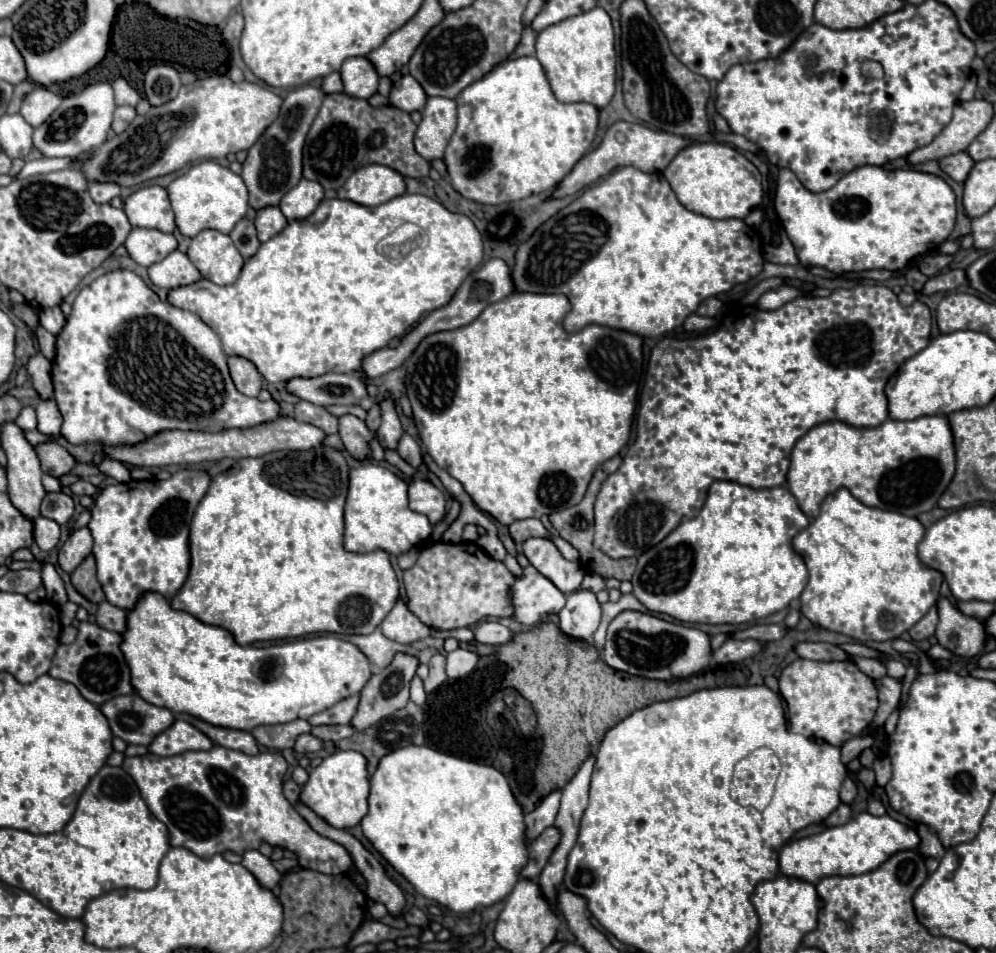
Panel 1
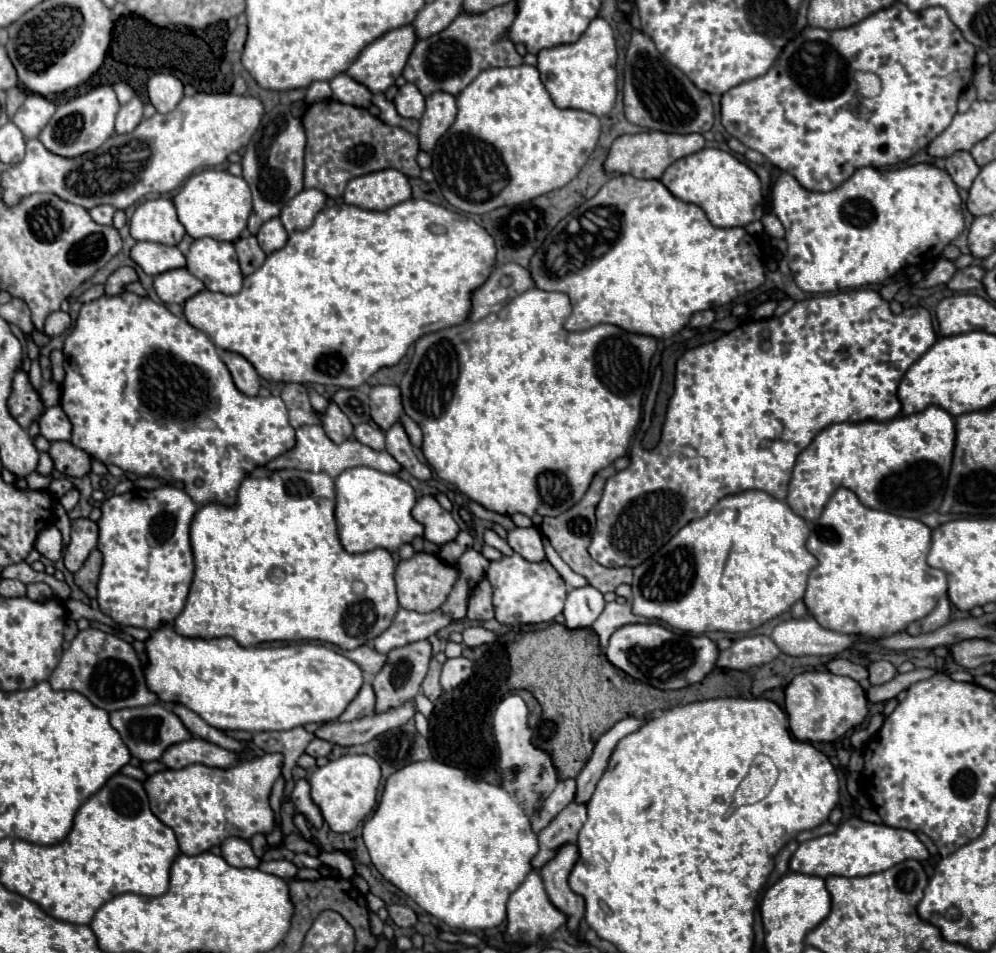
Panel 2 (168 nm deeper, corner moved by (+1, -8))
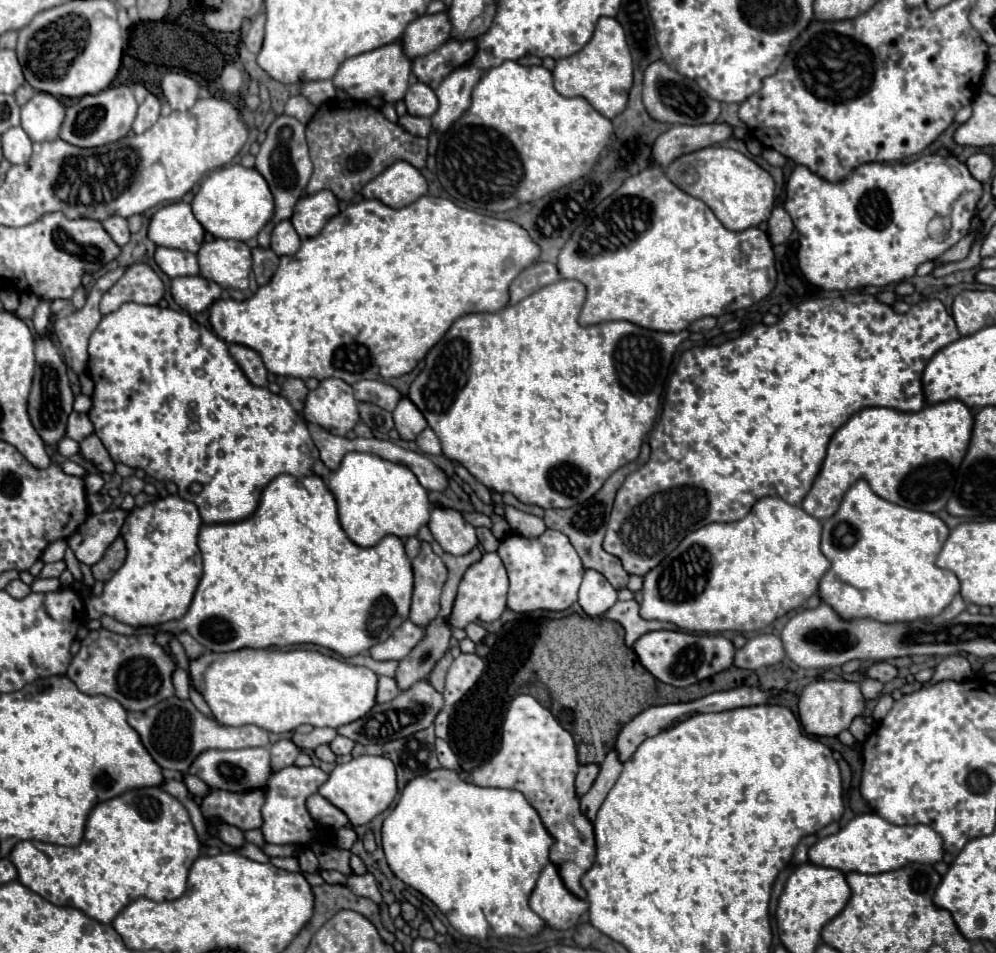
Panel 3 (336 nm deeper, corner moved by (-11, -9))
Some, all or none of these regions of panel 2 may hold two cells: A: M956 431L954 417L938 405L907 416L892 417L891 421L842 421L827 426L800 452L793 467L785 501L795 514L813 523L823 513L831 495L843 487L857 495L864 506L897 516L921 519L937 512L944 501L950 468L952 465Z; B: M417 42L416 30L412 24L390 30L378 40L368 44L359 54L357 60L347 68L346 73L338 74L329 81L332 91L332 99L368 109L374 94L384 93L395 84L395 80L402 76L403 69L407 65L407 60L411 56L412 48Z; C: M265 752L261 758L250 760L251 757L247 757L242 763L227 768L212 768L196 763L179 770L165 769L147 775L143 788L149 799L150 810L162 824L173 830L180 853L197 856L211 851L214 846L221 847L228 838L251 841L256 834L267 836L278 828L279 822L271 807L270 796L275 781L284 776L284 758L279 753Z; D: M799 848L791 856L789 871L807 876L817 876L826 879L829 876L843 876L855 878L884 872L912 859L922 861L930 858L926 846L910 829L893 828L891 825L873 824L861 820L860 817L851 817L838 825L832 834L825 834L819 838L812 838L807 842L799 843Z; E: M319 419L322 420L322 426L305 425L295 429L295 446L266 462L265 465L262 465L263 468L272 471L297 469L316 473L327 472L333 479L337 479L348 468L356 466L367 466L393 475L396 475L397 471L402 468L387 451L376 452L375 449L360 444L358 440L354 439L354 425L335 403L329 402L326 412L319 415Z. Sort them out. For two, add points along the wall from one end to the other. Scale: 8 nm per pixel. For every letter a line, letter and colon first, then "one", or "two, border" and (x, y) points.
A: one
B: two, border (346, 73), (360, 81), (373, 94)
C: one
D: one
E: two, border (322, 426), (322, 430), (326, 435), (336, 443), (352, 438)

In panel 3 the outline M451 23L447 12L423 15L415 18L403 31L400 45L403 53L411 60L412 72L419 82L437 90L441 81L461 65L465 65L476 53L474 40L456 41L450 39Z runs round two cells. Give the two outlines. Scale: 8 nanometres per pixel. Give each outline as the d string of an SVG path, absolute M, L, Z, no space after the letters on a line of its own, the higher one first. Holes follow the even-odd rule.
M447 12L415 18L403 31L400 45L409 60L424 57L447 42L451 23Z
M449 38L435 51L411 60L411 69L419 82L437 90L451 71L468 63L475 53L474 40L456 41Z

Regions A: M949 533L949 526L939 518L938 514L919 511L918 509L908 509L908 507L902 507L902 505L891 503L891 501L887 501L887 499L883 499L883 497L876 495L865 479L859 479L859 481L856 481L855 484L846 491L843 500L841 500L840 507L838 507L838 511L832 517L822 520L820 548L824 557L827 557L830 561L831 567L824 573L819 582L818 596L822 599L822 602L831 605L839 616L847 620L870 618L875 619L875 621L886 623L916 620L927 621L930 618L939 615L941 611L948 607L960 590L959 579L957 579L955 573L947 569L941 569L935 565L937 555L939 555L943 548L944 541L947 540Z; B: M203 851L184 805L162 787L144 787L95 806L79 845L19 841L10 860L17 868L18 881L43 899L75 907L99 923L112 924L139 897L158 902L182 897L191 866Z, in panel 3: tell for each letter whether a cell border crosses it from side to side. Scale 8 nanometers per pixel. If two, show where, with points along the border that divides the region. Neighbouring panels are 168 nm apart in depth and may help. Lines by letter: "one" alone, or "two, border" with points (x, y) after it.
A: one
B: one

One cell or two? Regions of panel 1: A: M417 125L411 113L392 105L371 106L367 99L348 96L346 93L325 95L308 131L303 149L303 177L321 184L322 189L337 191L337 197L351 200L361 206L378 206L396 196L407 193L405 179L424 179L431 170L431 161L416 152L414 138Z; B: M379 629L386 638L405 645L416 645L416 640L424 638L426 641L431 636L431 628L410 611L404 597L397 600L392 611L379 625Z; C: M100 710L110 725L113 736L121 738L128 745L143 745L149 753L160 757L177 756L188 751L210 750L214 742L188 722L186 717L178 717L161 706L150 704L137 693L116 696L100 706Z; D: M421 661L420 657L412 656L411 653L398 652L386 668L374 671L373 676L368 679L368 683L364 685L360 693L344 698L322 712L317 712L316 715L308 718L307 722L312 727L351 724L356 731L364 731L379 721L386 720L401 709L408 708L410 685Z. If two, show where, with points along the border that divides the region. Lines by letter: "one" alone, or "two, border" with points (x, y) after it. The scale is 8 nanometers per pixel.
A: two, border (405, 178), (387, 165), (367, 163), (358, 167), (337, 191)
B: one
C: two, border (178, 718), (166, 727), (147, 747)
D: two, border (359, 693), (358, 706), (351, 718), (351, 723)

